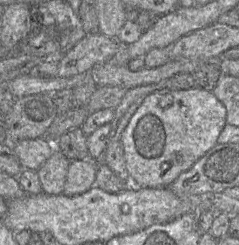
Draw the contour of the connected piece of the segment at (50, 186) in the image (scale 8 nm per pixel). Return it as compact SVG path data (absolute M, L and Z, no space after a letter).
M55 149L52 156L37 170L43 193L62 194L66 183L69 160L62 152Z

